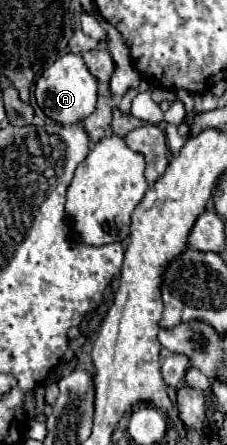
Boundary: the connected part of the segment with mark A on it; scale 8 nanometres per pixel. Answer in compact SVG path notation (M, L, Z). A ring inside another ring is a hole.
M66 53L64 57L56 59L52 67L48 67L40 79L36 81L36 103L44 111L46 117L54 119L56 123L74 125L80 119L86 119L94 109L98 101L98 81L90 75L86 69L86 63L82 55Z

